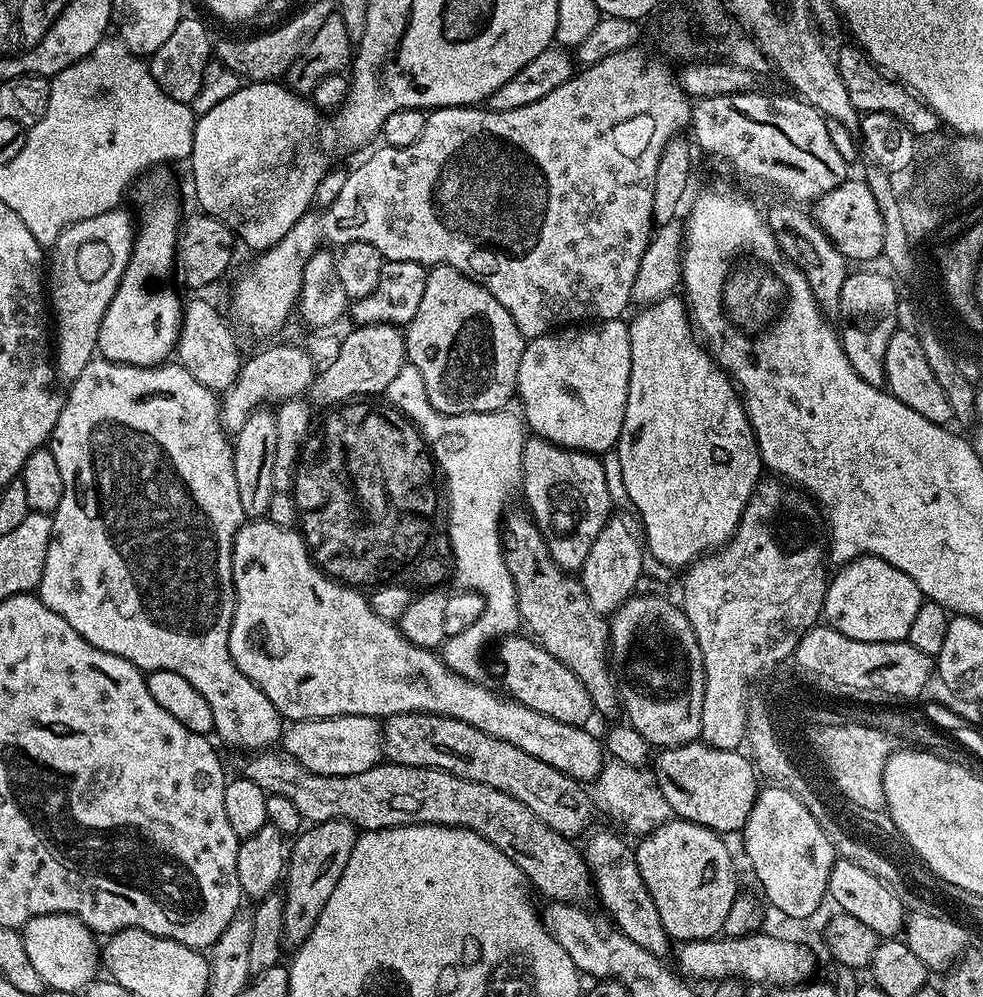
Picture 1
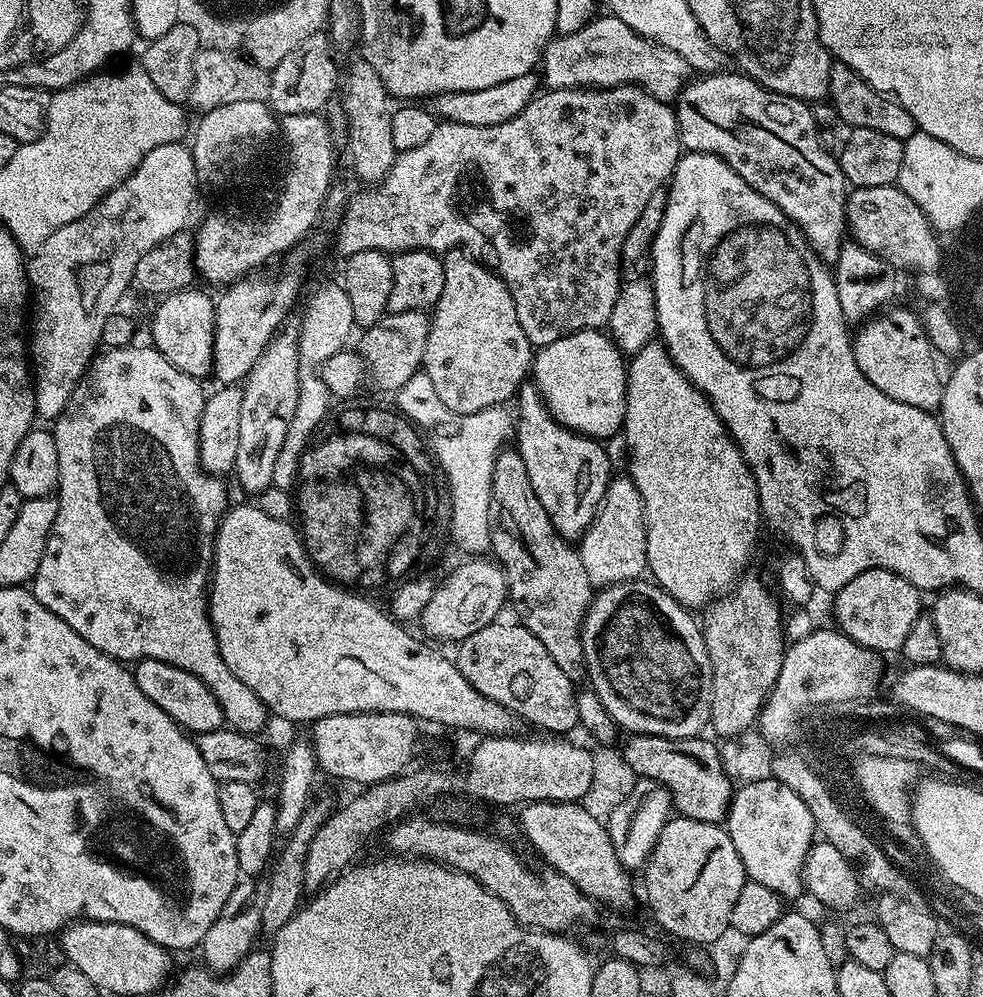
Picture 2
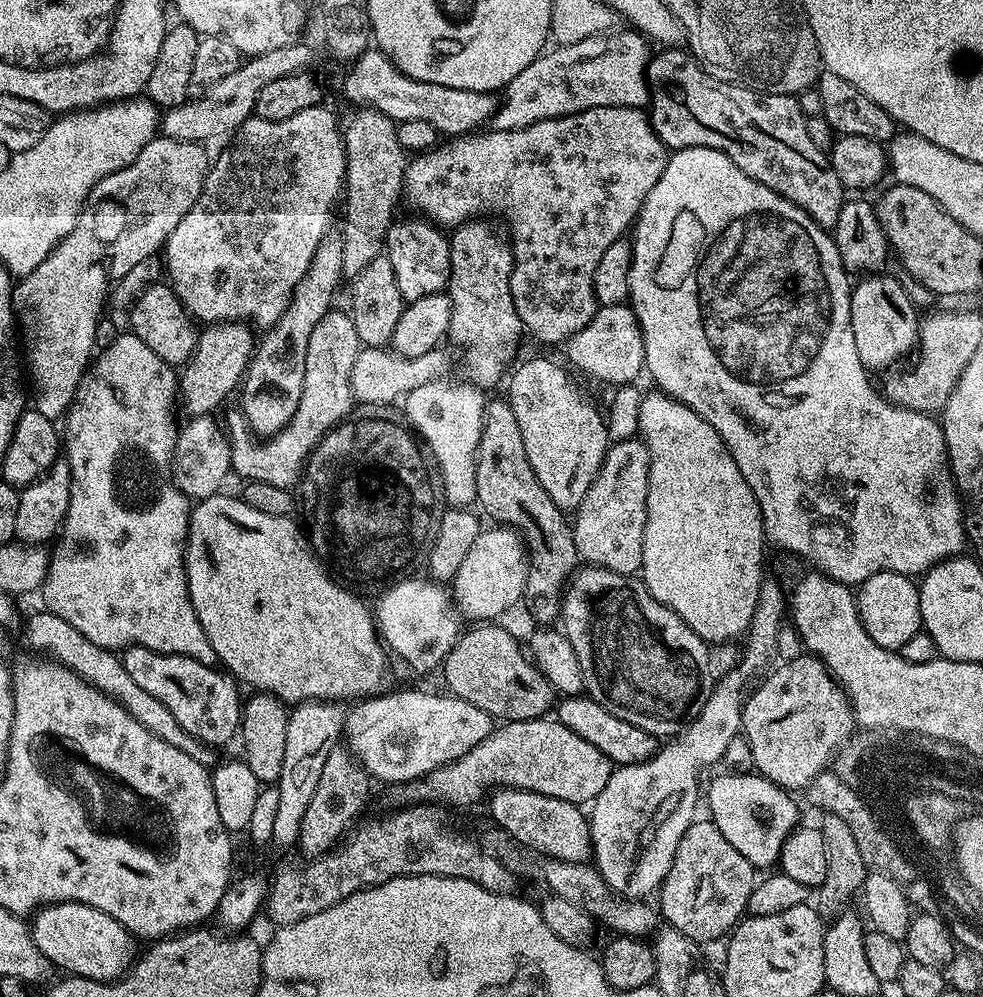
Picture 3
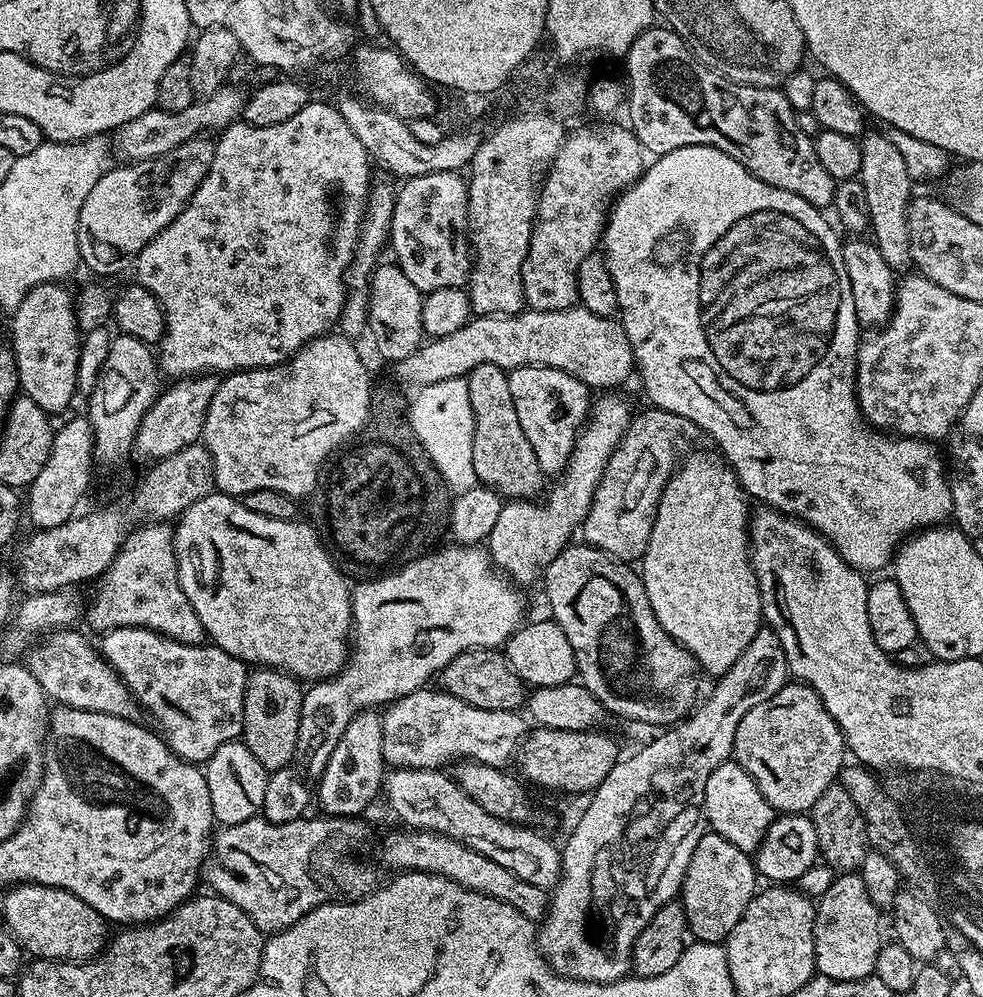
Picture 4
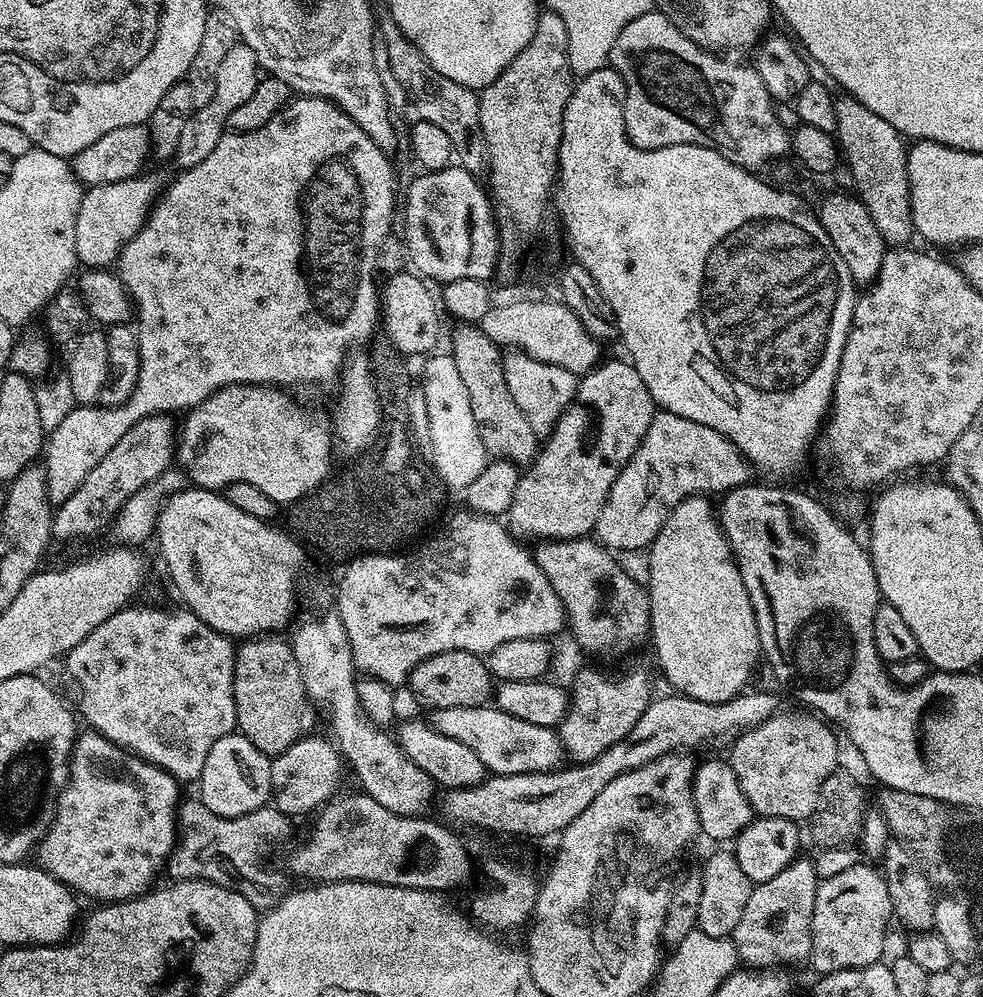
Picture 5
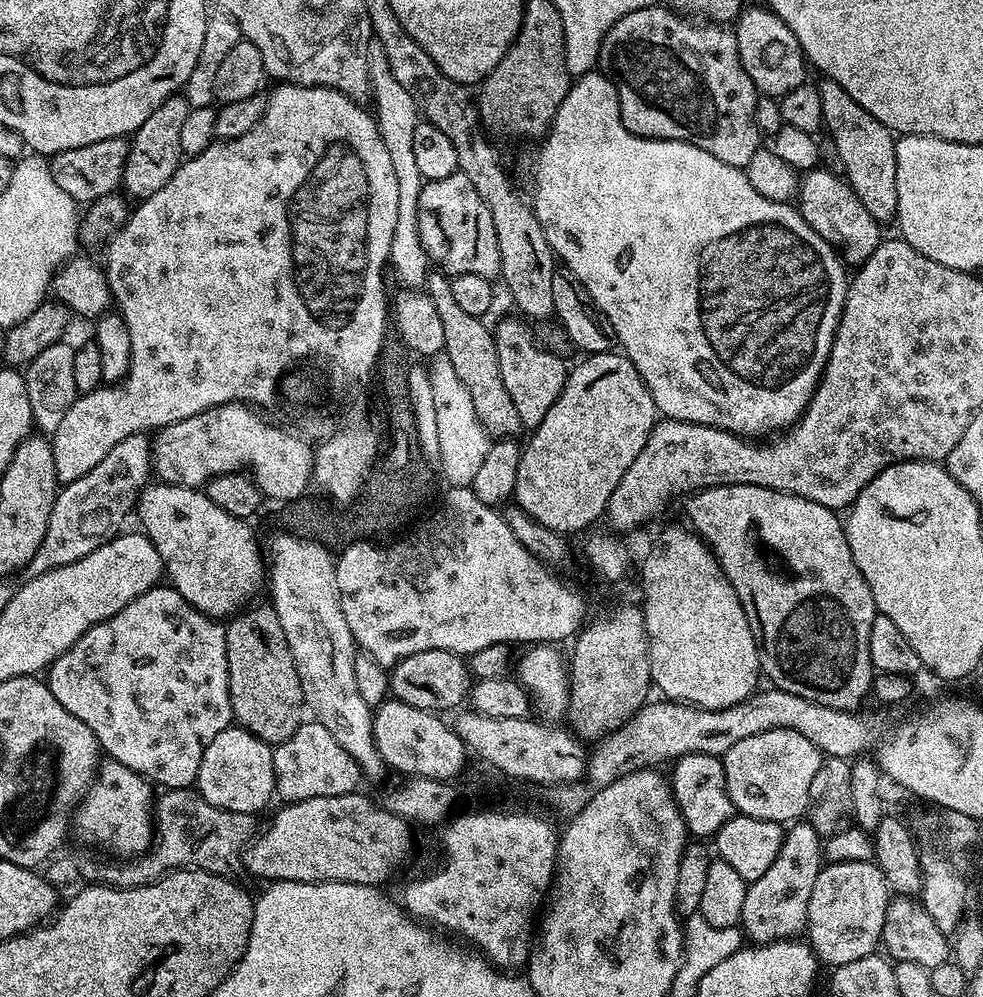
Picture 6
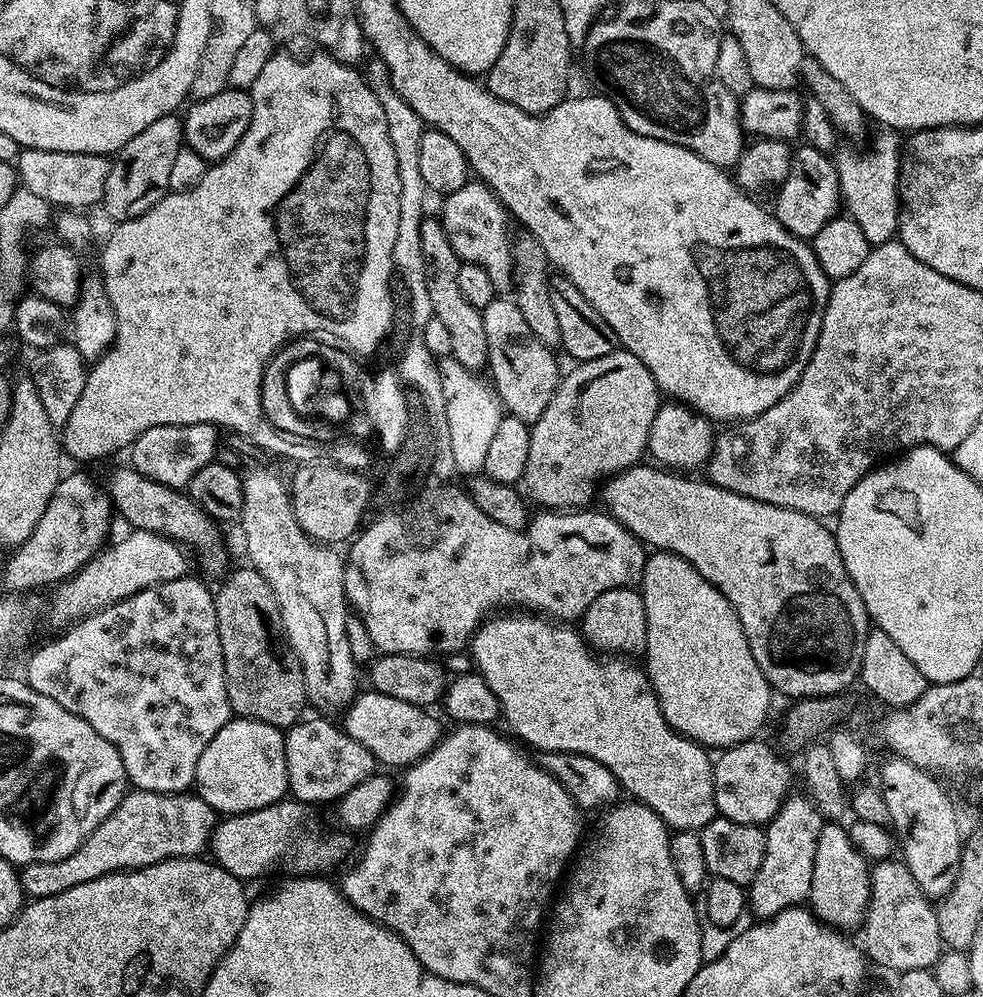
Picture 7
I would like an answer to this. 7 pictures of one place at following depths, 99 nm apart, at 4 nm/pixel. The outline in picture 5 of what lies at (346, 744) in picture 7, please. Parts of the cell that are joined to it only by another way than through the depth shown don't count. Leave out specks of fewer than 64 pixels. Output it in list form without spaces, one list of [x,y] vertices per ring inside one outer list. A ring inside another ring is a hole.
[[[309,734],[301,735],[300,739],[294,742],[294,746],[282,750],[282,754],[271,757],[272,769],[270,770],[270,786],[272,787],[272,794],[270,800],[282,815],[289,818],[304,816],[307,812],[309,812],[309,814],[315,813],[341,791],[340,764],[342,768],[342,757],[335,743],[328,738],[323,740],[320,736],[308,735]]]

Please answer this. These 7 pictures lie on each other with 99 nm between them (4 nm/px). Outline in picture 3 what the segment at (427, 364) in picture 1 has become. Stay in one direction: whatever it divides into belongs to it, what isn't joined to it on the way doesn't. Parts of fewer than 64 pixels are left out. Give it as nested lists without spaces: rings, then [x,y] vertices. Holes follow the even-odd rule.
[[[484,218],[469,220],[467,224],[459,225],[453,231],[456,233],[451,233],[448,241],[450,278],[446,289],[452,303],[448,336],[464,351],[464,372],[469,376],[465,377],[473,385],[484,390],[488,390],[491,384],[498,383],[500,379],[500,383],[505,379],[510,365],[517,359],[516,347],[520,344],[520,336],[522,337],[522,325],[518,310],[514,310],[514,298],[510,290],[512,245],[503,235],[496,236],[495,230],[487,224],[488,222]]]

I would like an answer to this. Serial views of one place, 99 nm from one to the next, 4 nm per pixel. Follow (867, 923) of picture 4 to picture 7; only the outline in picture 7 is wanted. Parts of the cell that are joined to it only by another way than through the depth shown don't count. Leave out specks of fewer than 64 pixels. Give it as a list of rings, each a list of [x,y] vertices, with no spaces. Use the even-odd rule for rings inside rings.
[[[828,822],[821,827],[818,850],[814,850],[814,878],[810,878],[807,903],[816,917],[830,928],[837,930],[859,929],[868,912],[872,893],[870,864],[863,853],[852,844],[847,827]]]

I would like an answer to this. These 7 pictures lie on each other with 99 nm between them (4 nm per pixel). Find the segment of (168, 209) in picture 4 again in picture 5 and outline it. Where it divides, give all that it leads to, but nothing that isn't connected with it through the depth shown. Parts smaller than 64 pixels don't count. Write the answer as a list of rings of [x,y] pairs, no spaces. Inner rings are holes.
[[[243,42],[230,46],[224,61],[218,66],[218,75],[214,82],[214,98],[210,98],[210,102],[206,102],[206,106],[197,108],[193,112],[190,122],[186,122],[185,128],[182,129],[182,138],[178,138],[178,150],[174,160],[175,163],[180,163],[181,169],[192,168],[198,162],[202,162],[202,158],[210,155],[210,150],[214,150],[214,146],[218,146],[218,142],[226,134],[230,113],[237,106],[242,106],[242,102],[246,102],[246,98],[250,98],[250,94],[254,94],[261,79],[262,69],[254,50],[250,50],[250,46],[246,46]],[[131,176],[122,182],[94,186],[81,195],[74,238],[77,261],[85,269],[104,270],[115,265],[124,244],[130,242],[130,238],[134,238],[134,234],[138,234],[141,226],[148,221],[148,214],[161,195],[162,188],[156,185],[154,177],[146,176]]]

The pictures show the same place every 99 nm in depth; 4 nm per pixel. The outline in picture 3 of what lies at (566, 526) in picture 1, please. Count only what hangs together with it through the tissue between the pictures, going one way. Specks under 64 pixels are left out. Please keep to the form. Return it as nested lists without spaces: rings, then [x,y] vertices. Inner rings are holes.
[[[544,356],[522,360],[507,377],[506,399],[514,410],[514,418],[518,418],[526,458],[530,458],[534,474],[538,474],[538,482],[542,482],[542,490],[550,494],[554,506],[575,510],[582,498],[586,498],[586,490],[590,490],[610,447],[605,417],[601,409],[599,412],[580,393],[579,386],[568,377],[563,363],[555,364]]]

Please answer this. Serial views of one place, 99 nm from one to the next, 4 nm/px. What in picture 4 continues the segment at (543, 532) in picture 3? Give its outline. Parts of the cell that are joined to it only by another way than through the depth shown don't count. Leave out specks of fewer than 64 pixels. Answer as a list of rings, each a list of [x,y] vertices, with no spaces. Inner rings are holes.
[[[479,364],[468,373],[466,379],[476,423],[474,470],[477,481],[485,488],[493,488],[508,500],[531,500],[539,497],[545,491],[546,477],[538,466],[538,457],[534,454],[534,446],[530,446],[530,438],[526,438],[526,433],[518,422],[518,414],[510,398],[508,372],[493,364]]]

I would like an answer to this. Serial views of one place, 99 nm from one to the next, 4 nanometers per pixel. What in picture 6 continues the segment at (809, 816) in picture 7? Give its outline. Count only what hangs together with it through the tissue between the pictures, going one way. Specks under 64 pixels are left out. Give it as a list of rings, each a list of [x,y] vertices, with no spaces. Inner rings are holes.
[[[808,822],[793,823],[784,833],[782,850],[778,850],[778,858],[774,858],[770,870],[749,883],[740,915],[747,939],[749,936],[749,941],[772,944],[776,940],[799,937],[808,926],[808,903],[814,878],[818,878],[821,867],[822,837]]]

